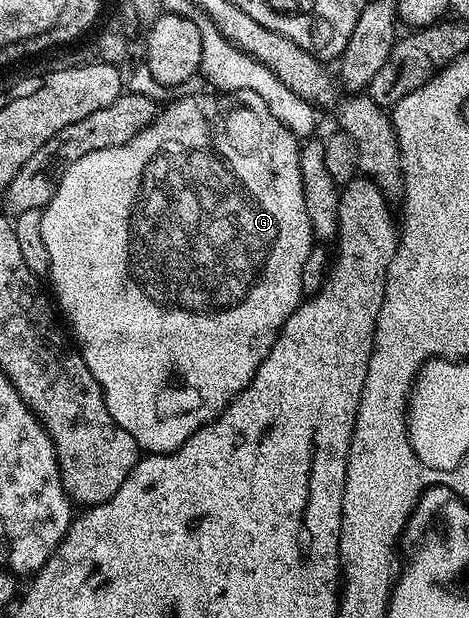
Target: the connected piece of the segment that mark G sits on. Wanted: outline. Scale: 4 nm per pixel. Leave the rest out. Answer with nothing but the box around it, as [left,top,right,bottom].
[40,90,316,454]

